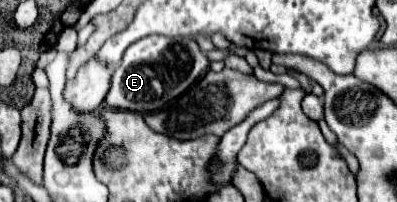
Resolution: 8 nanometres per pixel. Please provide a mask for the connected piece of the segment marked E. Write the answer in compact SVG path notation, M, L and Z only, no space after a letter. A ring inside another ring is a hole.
M150 35L138 39L126 49L120 65L116 67L104 105L110 109L126 109L136 113L160 111L168 101L184 93L208 69L208 65L206 55L190 37Z

